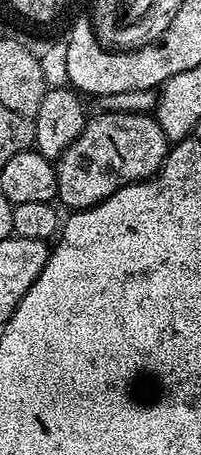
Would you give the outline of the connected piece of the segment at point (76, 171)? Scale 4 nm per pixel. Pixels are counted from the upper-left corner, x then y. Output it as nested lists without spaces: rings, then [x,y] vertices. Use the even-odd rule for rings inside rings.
[[[106,110],[98,114],[100,116],[92,120],[90,117],[84,123],[81,134],[61,153],[55,164],[59,187],[57,200],[64,209],[91,208],[126,184],[150,180],[158,173],[168,154],[169,142],[154,115]]]

